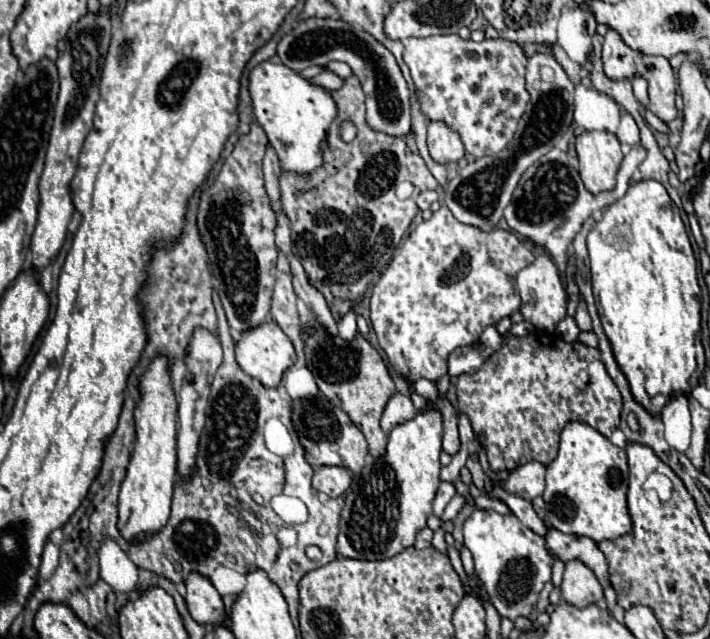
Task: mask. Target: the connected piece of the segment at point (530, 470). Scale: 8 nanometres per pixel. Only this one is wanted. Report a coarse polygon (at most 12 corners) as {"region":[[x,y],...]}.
{"region":[[517,466],[505,482],[507,492],[525,500],[541,496],[545,466]]}

